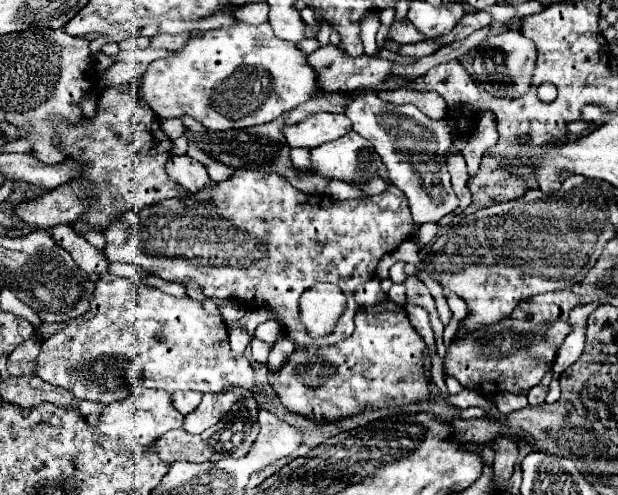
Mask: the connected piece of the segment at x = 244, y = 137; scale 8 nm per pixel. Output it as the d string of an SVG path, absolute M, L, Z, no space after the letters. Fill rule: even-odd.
M316 97L312 101L306 101L304 105L298 105L296 109L276 117L270 123L264 125L256 125L256 127L248 127L248 129L236 129L236 131L224 131L224 133L214 133L210 131L210 135L204 139L206 149L212 153L212 157L224 165L228 165L230 169L252 169L252 171L264 171L264 173L280 173L286 175L286 179L302 193L324 193L326 185L330 183L330 179L322 177L316 173L314 175L304 175L304 177L296 177L296 173L292 173L290 163L286 163L286 145L278 145L280 141L284 141L282 137L282 129L286 125L292 123L300 123L304 121L308 115L312 113L344 113L344 97Z

